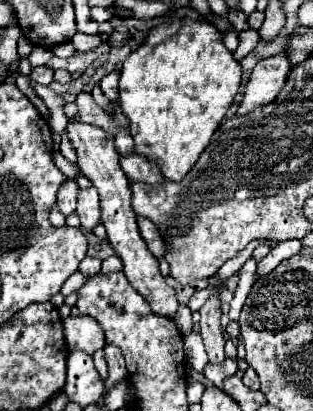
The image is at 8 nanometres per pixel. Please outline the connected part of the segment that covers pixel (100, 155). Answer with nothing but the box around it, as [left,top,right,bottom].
[68,122,178,318]

